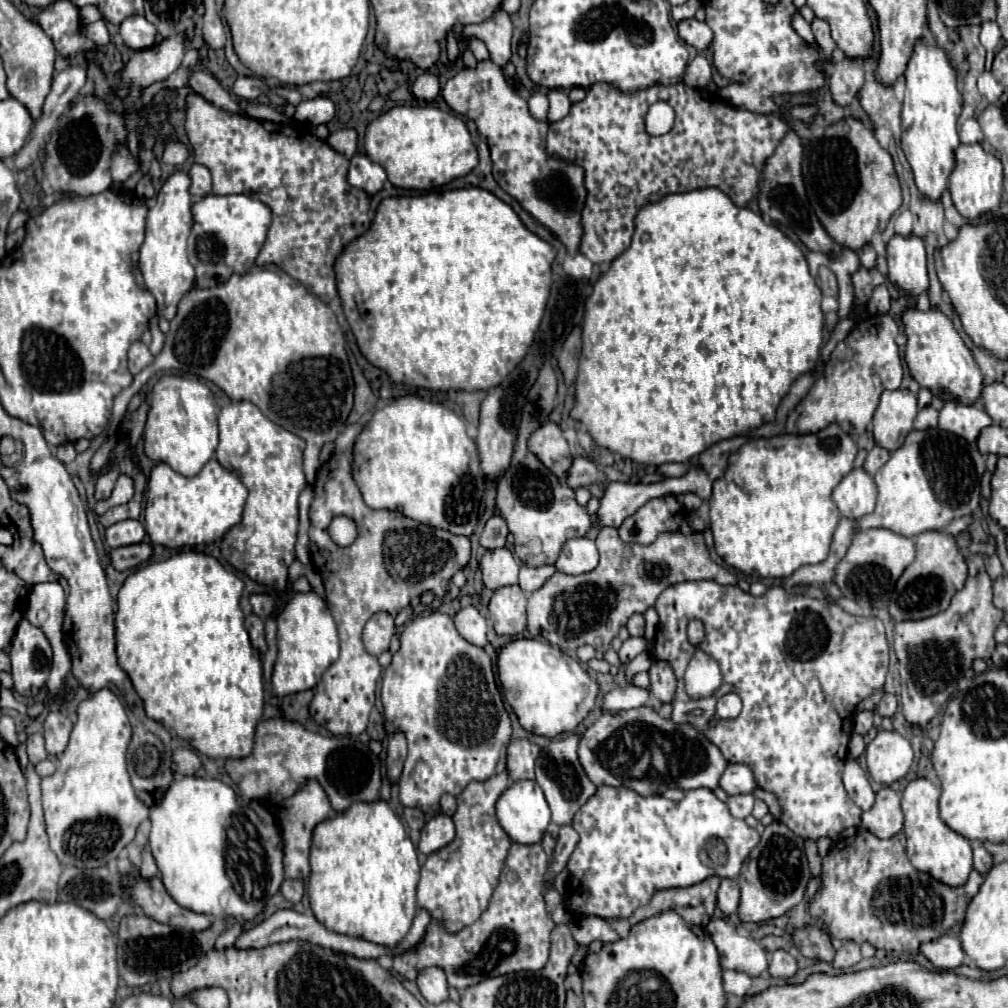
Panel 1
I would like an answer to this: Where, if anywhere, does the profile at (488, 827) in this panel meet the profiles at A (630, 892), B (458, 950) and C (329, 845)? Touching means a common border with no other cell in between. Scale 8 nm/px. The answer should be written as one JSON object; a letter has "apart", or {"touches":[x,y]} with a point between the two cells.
{"A":"apart","B":{"touches":[485,908]},"C":{"touches":[417,886]}}

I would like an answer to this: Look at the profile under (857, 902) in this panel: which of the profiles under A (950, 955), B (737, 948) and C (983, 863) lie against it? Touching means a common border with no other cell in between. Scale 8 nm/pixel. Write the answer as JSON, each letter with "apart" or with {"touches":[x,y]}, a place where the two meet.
{"A":{"touches":[935,938]},"B":"apart","C":{"touches":[978,872]}}

